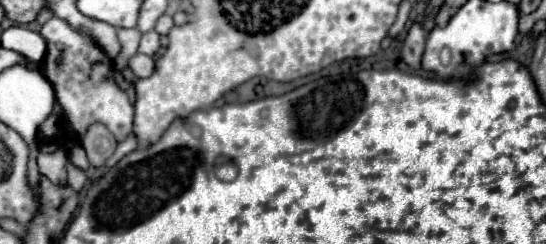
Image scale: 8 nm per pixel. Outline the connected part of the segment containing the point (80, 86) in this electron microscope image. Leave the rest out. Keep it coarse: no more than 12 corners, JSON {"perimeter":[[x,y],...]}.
{"perimeter":[[60,17],[40,35],[40,73],[78,141],[94,123],[118,143],[134,107],[96,39]]}

